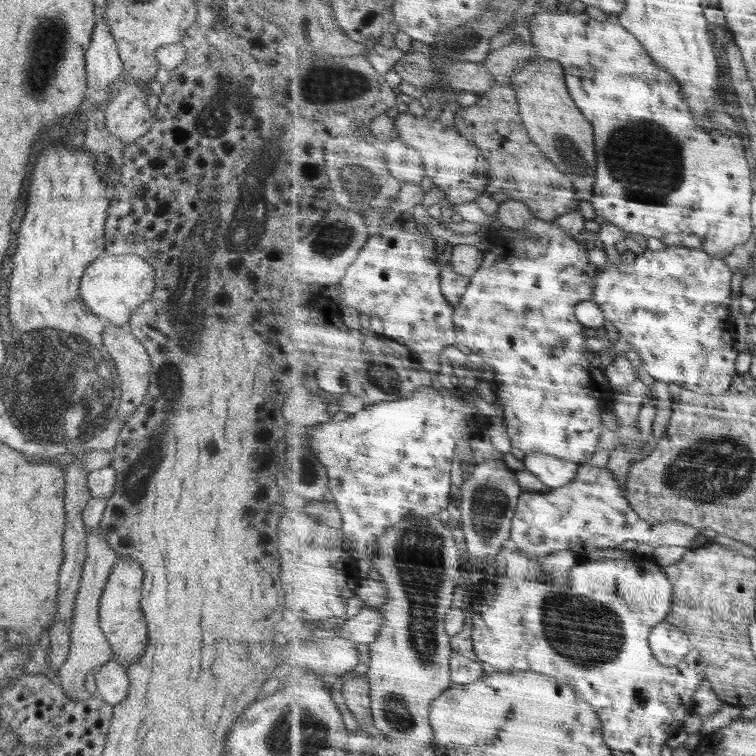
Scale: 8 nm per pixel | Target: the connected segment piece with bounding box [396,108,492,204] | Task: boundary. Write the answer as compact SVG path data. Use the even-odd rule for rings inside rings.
M405 108L396 118L396 124L404 142L420 150L427 166L427 176L445 192L448 202L464 204L464 202L477 201L487 194L490 188L492 166L488 158L484 157L483 149L479 145L459 134L458 129L446 126L439 120L434 121L428 116L413 115ZM440 158L442 162L448 160L446 168L440 166Z

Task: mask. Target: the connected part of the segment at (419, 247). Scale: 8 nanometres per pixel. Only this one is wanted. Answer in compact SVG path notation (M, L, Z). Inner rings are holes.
M418 225L418 233L402 230L401 226L384 229L369 239L360 253L359 259L351 265L348 276L342 282L344 302L358 308L364 314L380 316L386 322L386 334L390 338L408 338L396 340L416 352L442 352L446 346L456 344L456 308L443 292L443 268L438 264L437 256L441 245L426 233L425 225Z

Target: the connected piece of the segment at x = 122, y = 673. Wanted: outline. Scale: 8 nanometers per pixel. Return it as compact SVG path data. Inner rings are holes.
M108 661L94 670L94 680L97 692L104 702L115 705L127 697L129 680L126 666L115 661Z

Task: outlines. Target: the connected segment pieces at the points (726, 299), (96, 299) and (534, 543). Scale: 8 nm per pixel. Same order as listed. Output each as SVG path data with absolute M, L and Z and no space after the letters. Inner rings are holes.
M668 245L665 251L647 249L646 252L637 255L635 260L628 264L619 263L614 265L614 263L606 261L605 265L600 265L593 300L602 306L607 320L616 326L620 332L620 337L631 344L632 350L639 352L644 361L644 368L657 381L678 383L683 388L693 390L700 395L724 395L731 390L735 382L735 376L738 375L736 360L740 356L740 350L736 348L736 341L740 340L738 326L734 314L730 312L730 306L732 306L732 276L734 276L734 272L731 266L726 264L722 258L713 257L711 253L702 249Z
M102 253L84 269L79 282L82 301L106 323L127 328L131 314L152 300L156 286L154 269L138 255L111 255Z
M590 462L581 463L578 476L569 485L552 489L550 492L525 491L520 498L516 517L513 521L512 539L519 551L529 556L530 560L538 560L554 555L560 551L574 551L579 555L600 550L600 548L621 548L629 540L654 546L684 546L691 547L700 533L694 526L686 522L670 522L662 525L652 525L644 520L631 506L625 491L625 486L619 481L617 474L611 468L600 468Z

